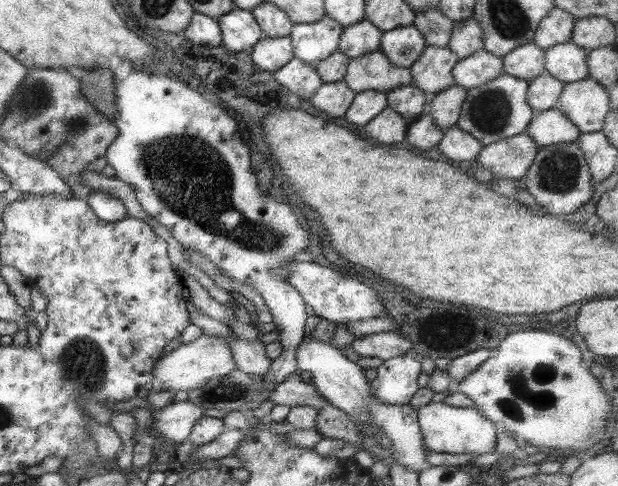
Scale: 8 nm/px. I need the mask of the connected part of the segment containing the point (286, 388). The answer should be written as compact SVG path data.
M294 374L266 390L267 399L272 401L273 405L312 406L318 409L319 402L324 400L313 384L303 382L299 375Z

